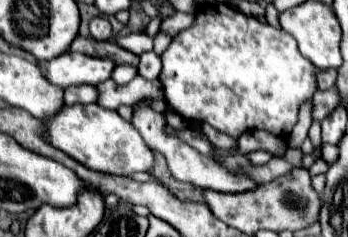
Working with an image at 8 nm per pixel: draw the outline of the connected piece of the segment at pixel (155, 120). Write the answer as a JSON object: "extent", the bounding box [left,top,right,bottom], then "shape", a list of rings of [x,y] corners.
{"extent":[133,99,257,193],"shape":[[[141,99],[133,105],[133,125],[137,127],[137,131],[141,131],[145,143],[149,147],[153,147],[153,151],[159,151],[165,155],[167,163],[169,163],[169,169],[173,173],[175,179],[179,181],[187,181],[187,183],[193,183],[197,187],[203,187],[203,189],[213,189],[213,191],[221,191],[221,193],[241,193],[241,191],[247,191],[247,189],[253,189],[257,187],[257,183],[251,183],[251,179],[245,179],[243,175],[233,175],[229,171],[225,171],[225,167],[221,167],[217,161],[213,161],[211,157],[205,157],[201,155],[199,151],[195,151],[191,145],[183,143],[177,135],[171,135],[167,133],[169,125],[167,125],[167,117],[165,113],[159,113],[155,109],[151,109],[151,105]]]}

